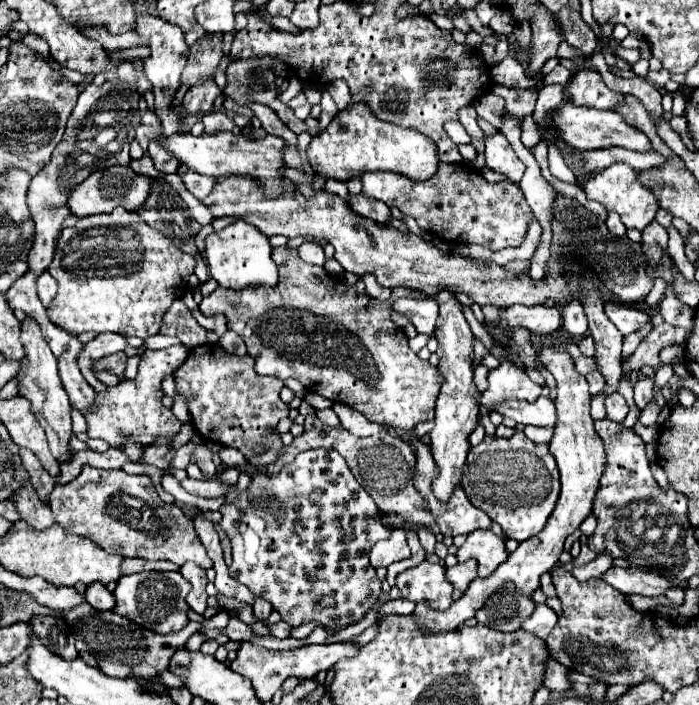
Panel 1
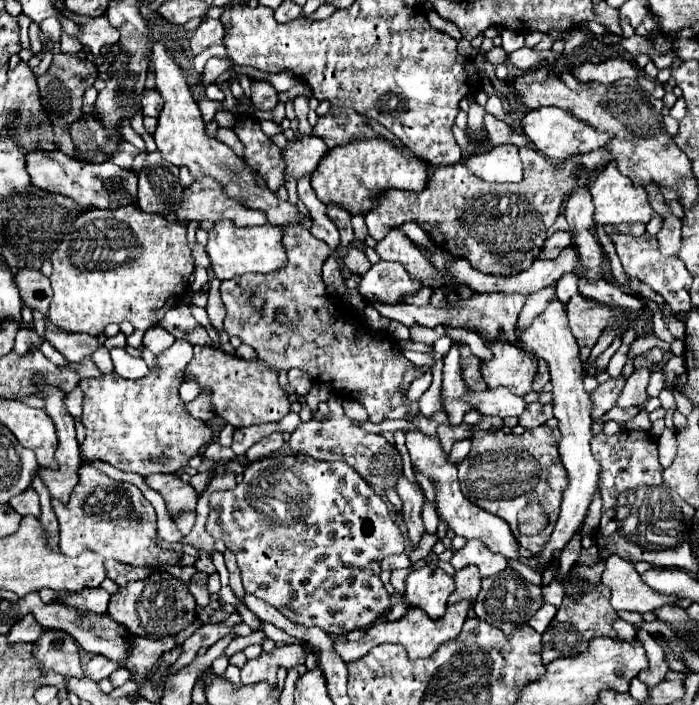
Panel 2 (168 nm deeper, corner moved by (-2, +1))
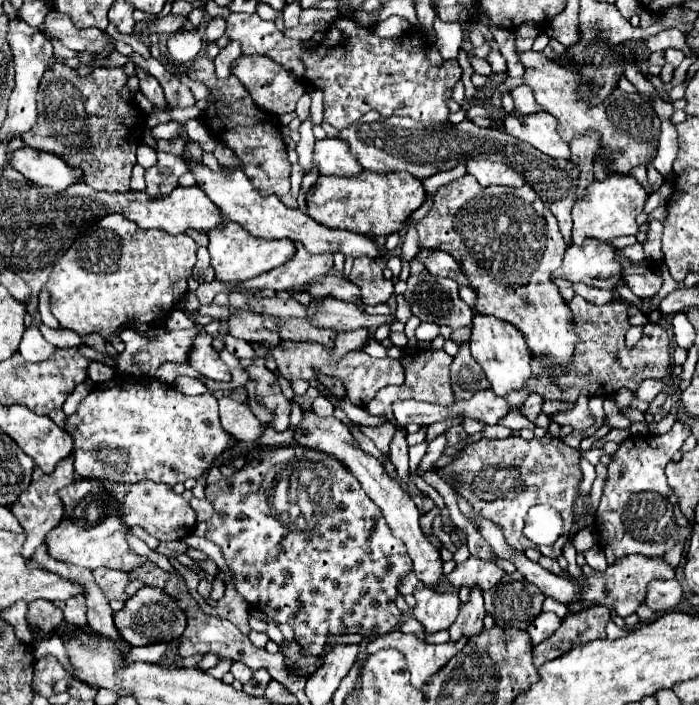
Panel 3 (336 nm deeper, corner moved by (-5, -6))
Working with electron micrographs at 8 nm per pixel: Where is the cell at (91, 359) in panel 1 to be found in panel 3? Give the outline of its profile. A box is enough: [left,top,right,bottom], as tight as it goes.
[18,325,56,363]

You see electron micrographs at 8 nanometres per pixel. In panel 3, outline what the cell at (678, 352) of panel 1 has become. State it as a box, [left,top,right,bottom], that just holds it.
[504,295,672,407]

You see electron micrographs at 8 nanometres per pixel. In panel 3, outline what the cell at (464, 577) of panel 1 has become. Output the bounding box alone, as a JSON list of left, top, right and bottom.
[450,589,486,641]

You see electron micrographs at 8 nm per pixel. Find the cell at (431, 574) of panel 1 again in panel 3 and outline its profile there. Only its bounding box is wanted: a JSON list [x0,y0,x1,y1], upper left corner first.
[414,587,460,633]

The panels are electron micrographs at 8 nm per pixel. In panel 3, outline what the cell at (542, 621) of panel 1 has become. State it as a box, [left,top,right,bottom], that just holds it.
[528,613,560,645]

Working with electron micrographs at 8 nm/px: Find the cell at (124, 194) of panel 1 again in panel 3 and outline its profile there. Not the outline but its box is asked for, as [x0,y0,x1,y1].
[10,147,78,191]

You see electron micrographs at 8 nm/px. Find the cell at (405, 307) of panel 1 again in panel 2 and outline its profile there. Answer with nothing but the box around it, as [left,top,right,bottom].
[357,262,421,304]

